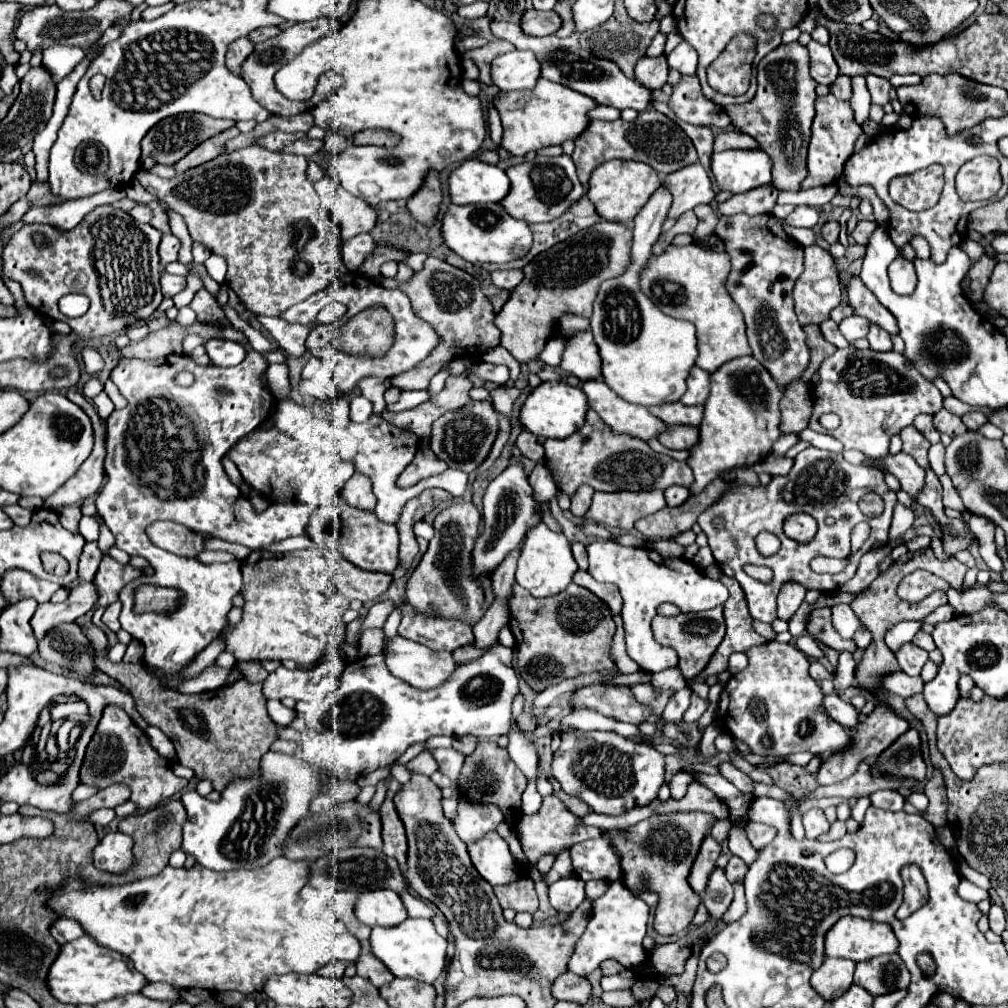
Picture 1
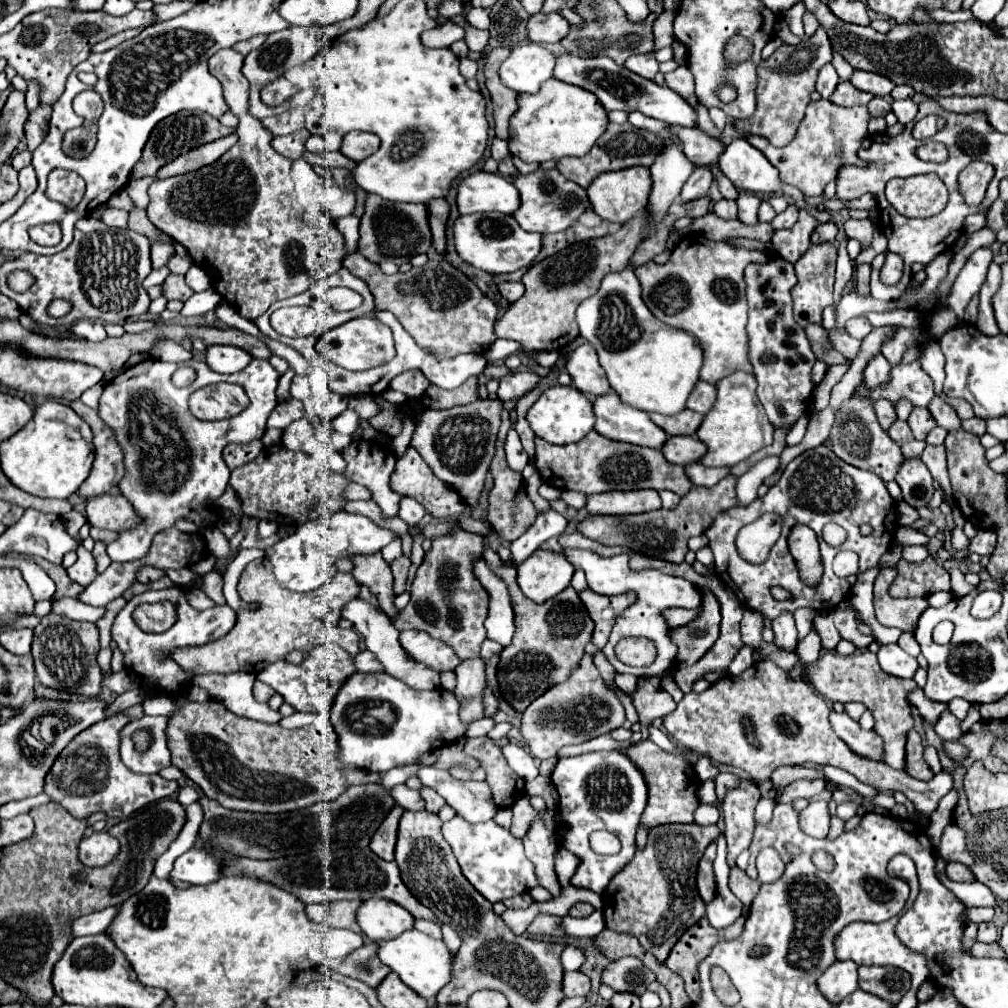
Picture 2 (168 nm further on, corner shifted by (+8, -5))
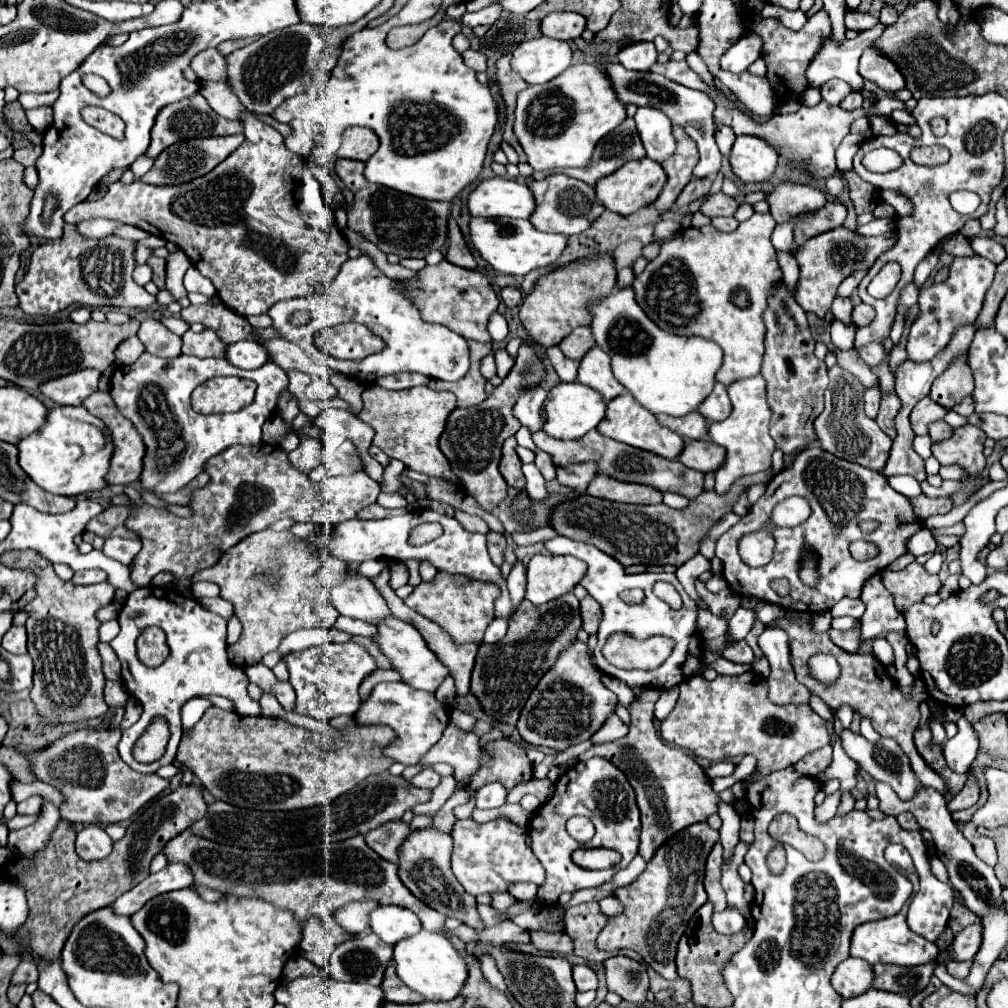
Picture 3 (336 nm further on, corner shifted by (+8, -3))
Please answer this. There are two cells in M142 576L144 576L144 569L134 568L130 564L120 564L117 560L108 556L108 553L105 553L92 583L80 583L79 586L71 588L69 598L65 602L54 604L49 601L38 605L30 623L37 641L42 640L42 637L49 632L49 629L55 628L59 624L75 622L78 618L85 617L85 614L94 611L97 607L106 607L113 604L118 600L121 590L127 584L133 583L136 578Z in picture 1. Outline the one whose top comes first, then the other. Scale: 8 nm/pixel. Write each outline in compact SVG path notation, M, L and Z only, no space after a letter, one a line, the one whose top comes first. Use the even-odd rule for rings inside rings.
M105 553L93 581L100 591L100 601L97 601L96 608L113 604L127 584L142 576L144 569L134 568L130 564L120 564Z
M93 582L80 583L71 588L70 592L65 602L54 604L49 601L38 605L30 623L37 641L42 640L49 629L85 617L85 614L95 610L97 601L100 601L100 591Z

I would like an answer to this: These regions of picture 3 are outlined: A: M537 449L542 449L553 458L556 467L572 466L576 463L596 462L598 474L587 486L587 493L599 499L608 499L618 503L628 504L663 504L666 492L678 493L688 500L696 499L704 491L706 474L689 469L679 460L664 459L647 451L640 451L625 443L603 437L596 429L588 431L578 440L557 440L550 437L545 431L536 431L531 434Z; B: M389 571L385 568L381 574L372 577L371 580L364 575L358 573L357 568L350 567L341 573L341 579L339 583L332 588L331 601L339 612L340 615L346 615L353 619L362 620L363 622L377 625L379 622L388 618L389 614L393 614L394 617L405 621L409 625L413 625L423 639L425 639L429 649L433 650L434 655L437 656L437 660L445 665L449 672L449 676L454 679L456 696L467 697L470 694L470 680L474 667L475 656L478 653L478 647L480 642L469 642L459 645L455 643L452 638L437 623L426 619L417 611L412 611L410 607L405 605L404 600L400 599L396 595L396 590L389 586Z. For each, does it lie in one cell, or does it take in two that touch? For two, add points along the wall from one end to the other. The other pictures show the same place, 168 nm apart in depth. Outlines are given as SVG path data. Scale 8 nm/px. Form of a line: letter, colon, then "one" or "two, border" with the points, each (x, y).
A: two, border (598, 474), (608, 474), (621, 481), (648, 484), (663, 494)
B: two, border (371, 580), (381, 597), (391, 613)

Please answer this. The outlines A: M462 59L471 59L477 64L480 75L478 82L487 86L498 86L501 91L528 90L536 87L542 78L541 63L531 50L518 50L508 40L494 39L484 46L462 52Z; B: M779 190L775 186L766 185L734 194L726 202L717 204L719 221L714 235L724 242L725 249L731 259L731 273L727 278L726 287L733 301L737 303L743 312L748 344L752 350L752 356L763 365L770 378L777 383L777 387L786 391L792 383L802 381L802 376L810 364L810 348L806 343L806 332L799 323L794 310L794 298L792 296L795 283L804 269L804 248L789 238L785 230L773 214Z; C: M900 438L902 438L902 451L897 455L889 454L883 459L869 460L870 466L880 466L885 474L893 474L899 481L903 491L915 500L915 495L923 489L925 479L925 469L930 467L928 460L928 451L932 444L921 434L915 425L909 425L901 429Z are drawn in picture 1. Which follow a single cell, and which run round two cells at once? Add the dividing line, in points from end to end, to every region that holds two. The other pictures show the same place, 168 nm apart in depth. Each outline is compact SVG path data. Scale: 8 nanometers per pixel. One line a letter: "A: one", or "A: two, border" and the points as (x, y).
A: two, border (516, 49), (502, 53), (490, 64), (490, 75), (494, 83)
B: two, border (770, 213), (744, 213), (719, 215)
C: two, border (902, 451), (908, 453), (924, 469)

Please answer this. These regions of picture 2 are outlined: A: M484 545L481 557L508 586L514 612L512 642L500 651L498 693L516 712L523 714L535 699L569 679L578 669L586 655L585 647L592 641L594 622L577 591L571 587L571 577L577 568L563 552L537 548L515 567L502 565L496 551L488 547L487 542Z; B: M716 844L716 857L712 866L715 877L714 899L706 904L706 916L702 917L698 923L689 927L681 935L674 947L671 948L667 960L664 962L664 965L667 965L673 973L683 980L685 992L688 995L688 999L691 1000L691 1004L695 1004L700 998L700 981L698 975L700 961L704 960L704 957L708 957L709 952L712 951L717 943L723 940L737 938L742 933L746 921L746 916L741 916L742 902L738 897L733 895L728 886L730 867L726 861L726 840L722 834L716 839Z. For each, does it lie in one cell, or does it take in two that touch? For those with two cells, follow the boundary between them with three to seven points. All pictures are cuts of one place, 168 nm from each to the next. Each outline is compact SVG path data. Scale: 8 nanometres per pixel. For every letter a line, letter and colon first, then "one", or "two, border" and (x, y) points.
A: two, border (515, 567), (516, 584), (528, 598), (535, 602), (543, 602), (566, 586), (570, 586)
B: two, border (706, 915), (708, 921), (717, 928), (732, 923), (740, 916)

